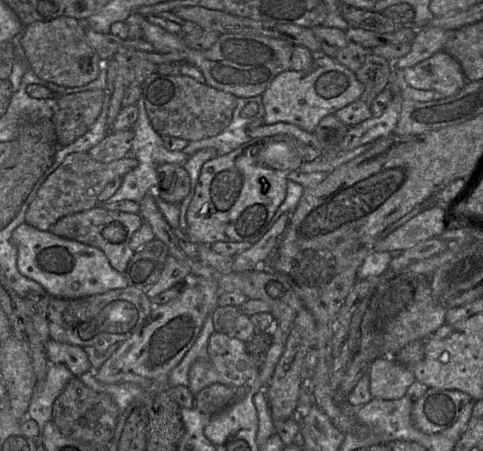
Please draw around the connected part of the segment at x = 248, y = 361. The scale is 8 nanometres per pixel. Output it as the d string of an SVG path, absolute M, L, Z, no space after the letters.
M214 331L210 335L207 351L208 358L196 360L188 372L188 388L194 396L214 383L236 387L245 386L257 376L262 365L261 358L254 358L248 354L245 342L219 332Z

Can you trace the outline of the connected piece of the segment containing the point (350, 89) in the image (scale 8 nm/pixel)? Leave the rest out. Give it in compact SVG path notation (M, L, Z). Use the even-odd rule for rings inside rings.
M318 54L307 71L289 69L272 80L262 94L264 122L265 125L285 122L314 132L324 117L360 99L364 91L364 85L357 79L355 72L328 55Z

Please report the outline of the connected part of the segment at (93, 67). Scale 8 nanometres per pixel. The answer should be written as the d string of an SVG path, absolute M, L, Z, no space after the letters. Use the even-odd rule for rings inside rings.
M67 16L26 25L21 46L29 69L40 79L64 87L83 86L94 81L104 65L87 42L86 27L81 21Z

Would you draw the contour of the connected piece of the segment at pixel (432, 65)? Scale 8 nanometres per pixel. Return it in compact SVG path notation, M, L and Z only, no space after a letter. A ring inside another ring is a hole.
M443 50L413 67L402 69L402 81L421 90L433 90L448 97L460 91L467 82L459 62Z

